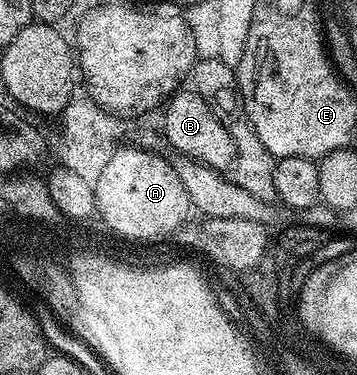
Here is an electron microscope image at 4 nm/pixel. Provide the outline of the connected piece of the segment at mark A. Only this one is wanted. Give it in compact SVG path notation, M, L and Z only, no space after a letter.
M125 144L110 156L106 168L102 168L102 176L94 183L96 187L96 209L110 229L124 240L131 240L136 244L156 244L167 234L181 229L190 214L190 203L186 188L182 188L182 180L178 180L178 172L171 161L168 162L160 154L151 154L148 150L139 150L136 144Z

